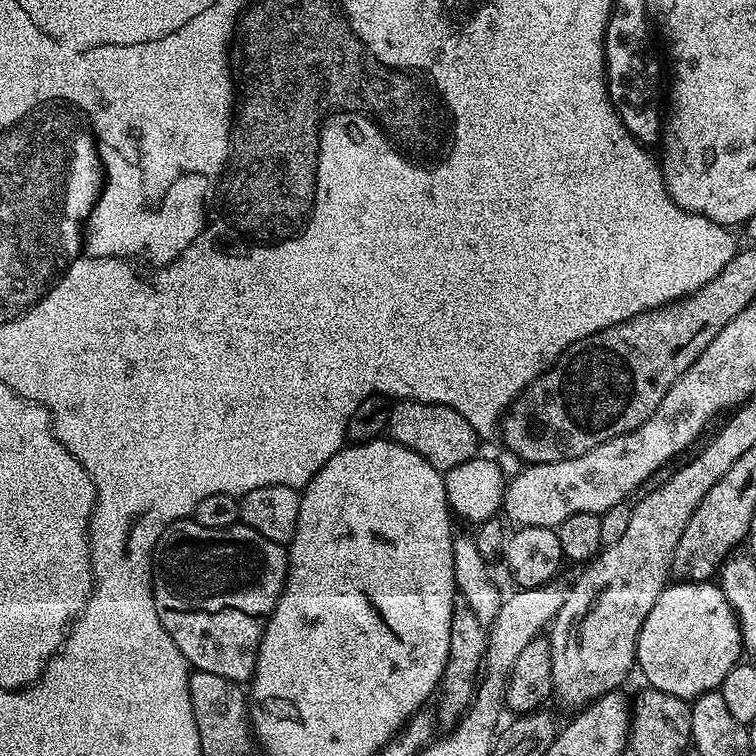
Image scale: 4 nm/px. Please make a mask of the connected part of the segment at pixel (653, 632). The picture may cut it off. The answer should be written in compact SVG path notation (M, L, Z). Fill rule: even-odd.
M672 582L658 594L658 602L646 614L636 643L636 668L648 681L647 687L657 688L666 694L674 694L686 701L714 692L730 674L730 670L741 663L742 641L740 623L730 606L726 594L716 582Z

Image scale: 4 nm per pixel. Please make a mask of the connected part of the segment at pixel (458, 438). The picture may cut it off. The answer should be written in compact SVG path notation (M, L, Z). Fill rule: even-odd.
M417 400L393 403L388 414L386 432L391 439L414 450L414 454L422 454L422 458L426 458L426 462L430 462L430 466L442 474L477 455L478 437L475 430L470 422L466 422L466 418L462 418L462 414L458 414L458 410L450 406L423 404Z

